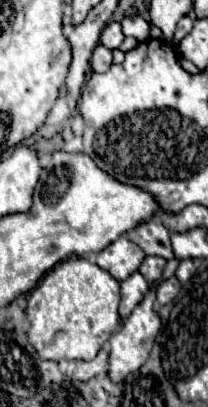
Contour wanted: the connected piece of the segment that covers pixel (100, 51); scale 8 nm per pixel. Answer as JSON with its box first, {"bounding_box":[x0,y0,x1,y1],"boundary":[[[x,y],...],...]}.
{"bounding_box":[90,44,112,72],"boundary":[[[98,44],[98,46],[94,48],[90,66],[92,66],[94,72],[106,72],[106,70],[112,66],[112,52],[110,52],[106,46]]]}

